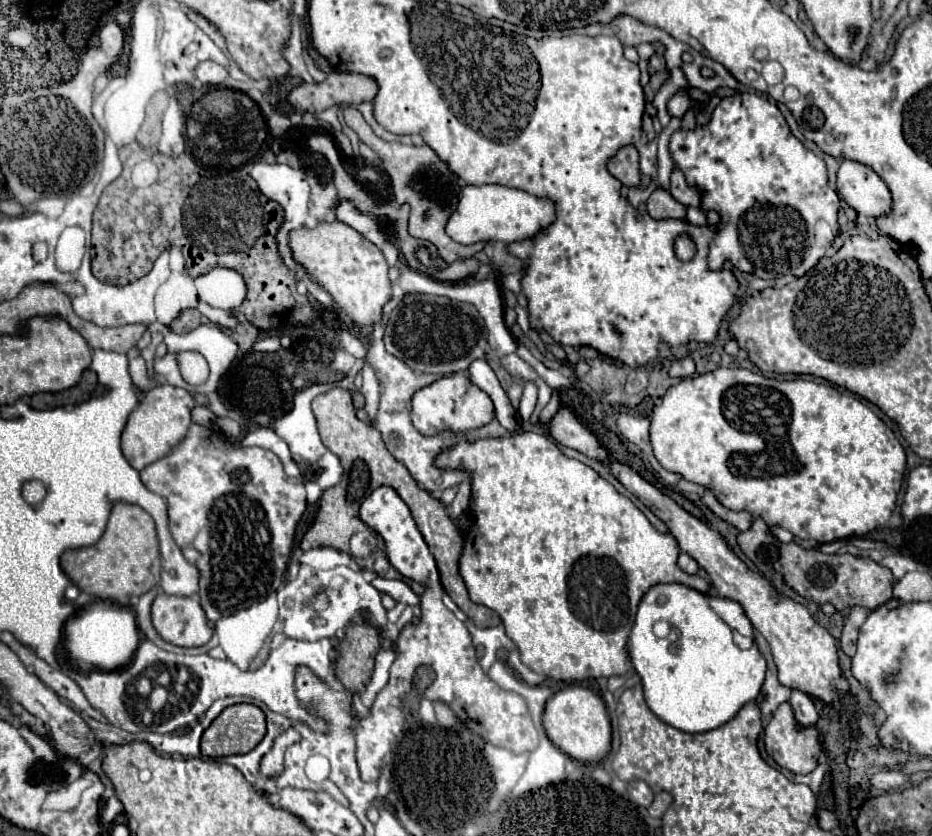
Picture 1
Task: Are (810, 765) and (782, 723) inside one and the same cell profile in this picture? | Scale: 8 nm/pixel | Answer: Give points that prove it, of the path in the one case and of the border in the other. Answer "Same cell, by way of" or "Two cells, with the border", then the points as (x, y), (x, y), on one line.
Same cell, by way of (796, 749)

